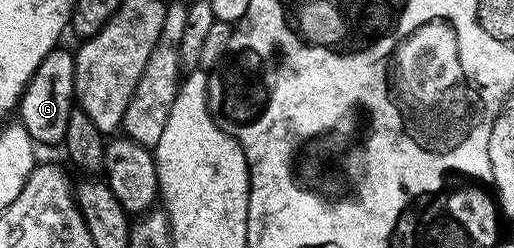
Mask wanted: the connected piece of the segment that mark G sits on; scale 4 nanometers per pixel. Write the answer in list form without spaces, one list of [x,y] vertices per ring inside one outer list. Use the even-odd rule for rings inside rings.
[[[57,49],[50,52],[30,77],[23,97],[20,98],[18,121],[26,129],[33,143],[63,144],[66,137],[66,125],[70,121],[70,113],[74,109],[76,98],[76,57],[71,50]]]

